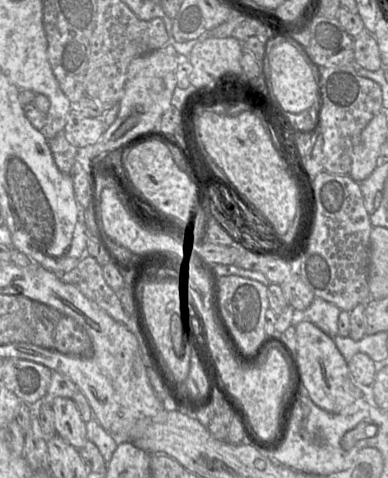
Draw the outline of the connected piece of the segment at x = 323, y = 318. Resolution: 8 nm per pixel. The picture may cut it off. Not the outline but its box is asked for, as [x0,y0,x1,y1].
[293,297,341,338]

